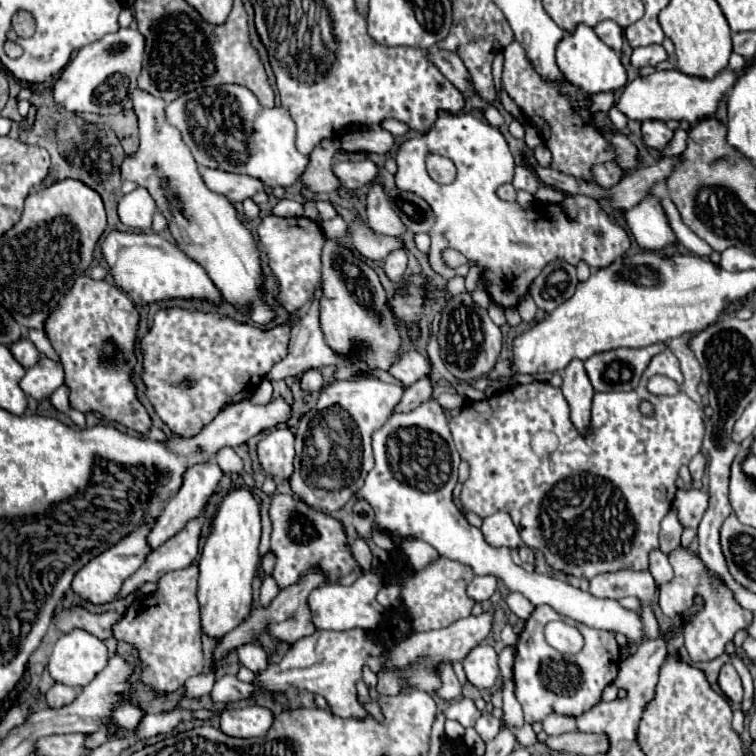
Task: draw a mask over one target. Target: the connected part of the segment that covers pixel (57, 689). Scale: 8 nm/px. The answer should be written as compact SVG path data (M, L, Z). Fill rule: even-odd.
M53 684L47 694L45 694L45 700L51 708L61 708L65 704L71 704L77 696L77 690L71 688L71 686L65 686L65 684Z

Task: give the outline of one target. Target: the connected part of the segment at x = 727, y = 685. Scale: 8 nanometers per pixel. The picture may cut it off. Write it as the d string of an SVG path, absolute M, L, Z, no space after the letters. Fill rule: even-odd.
M727 662L721 672L719 672L719 686L721 690L727 694L727 698L735 704L741 704L743 700L743 686L741 686L741 678L735 670L735 666L731 662Z

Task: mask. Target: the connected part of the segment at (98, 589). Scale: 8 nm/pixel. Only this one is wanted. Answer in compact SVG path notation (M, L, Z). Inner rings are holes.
M149 520L139 528L135 530L133 534L129 534L127 538L123 538L119 544L115 544L113 548L105 550L103 554L99 554L97 558L93 558L89 564L85 564L73 578L73 592L81 598L81 600L87 600L91 604L107 604L107 602L113 602L123 580L127 576L131 576L145 560L145 556L151 552L145 538L147 538L147 532L149 528L155 524L155 520Z

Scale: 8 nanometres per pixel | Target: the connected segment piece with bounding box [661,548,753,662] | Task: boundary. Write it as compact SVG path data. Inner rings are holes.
M677 548L669 554L669 562L675 570L675 576L671 582L661 584L661 610L673 620L683 620L683 608L691 604L691 596L703 596L703 608L699 608L699 612L691 616L691 624L683 624L683 636L691 660L709 662L725 652L727 642L731 642L741 628L751 626L753 612L745 610L735 600L735 594L731 592L731 588L727 588L727 584L723 584L723 580L715 580L715 576L711 576L711 572L703 568L703 560L699 560L697 552L691 552L689 548Z

